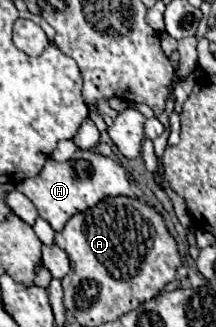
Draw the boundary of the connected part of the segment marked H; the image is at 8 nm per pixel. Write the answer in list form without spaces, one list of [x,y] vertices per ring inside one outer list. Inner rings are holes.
[[[78,149],[74,157],[66,163],[48,159],[40,175],[22,181],[20,185],[16,185],[16,189],[22,191],[36,205],[40,217],[46,219],[54,231],[62,231],[62,227],[72,215],[98,205],[106,197],[116,197],[116,195],[136,197],[132,193],[126,169],[118,161],[114,161],[112,157],[104,157],[96,151],[82,151],[82,149]]]

